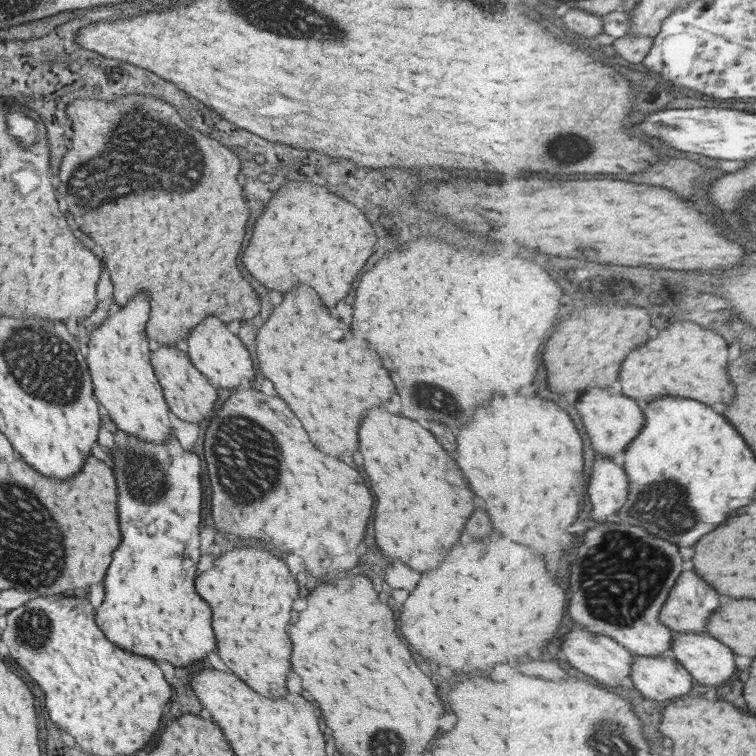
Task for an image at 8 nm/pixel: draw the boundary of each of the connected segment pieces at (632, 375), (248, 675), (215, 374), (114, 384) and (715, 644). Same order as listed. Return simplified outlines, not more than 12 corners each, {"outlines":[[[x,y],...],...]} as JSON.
{"outlines":[[[699,320],[638,348],[624,392],[710,406],[736,398],[730,344]],[[258,546],[196,578],[224,664],[282,698],[298,584]],[[218,318],[188,338],[192,364],[216,387],[254,380],[250,352]],[[134,296],[88,344],[93,393],[116,426],[173,434],[150,366],[150,300]],[[708,631],[676,632],[672,653],[705,688],[738,672]]]}

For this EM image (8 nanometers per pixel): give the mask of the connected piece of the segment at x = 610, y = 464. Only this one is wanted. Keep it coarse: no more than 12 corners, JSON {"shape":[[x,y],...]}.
{"shape":[[600,456],[590,496],[594,518],[608,522],[630,496],[625,467]]}

